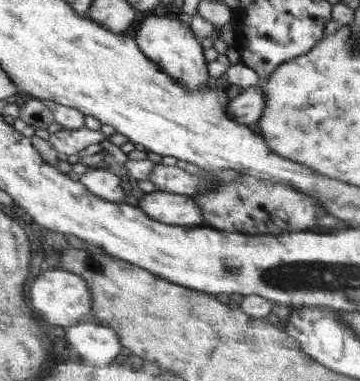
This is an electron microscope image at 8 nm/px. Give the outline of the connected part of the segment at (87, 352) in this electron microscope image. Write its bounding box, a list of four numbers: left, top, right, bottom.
[66,319,124,365]

